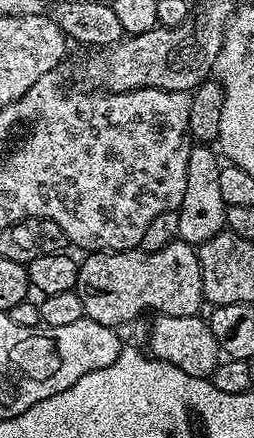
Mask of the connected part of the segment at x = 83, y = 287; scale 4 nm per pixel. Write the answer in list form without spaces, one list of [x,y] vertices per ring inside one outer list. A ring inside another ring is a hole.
[[[182,240],[171,241],[162,251],[145,253],[143,249],[125,249],[123,253],[89,252],[85,261],[79,262],[80,270],[76,280],[76,294],[82,299],[84,316],[103,325],[121,327],[127,321],[135,319],[139,313],[153,309],[153,314],[166,317],[194,317],[201,312],[200,305],[205,304],[202,291],[202,271],[198,267],[198,255],[193,246]]]

